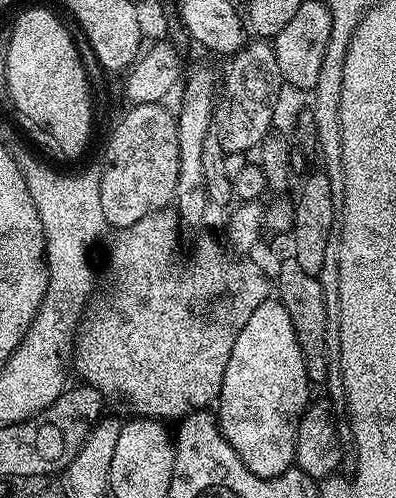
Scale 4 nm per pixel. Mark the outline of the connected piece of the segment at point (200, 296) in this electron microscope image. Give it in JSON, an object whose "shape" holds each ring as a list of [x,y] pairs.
{"shape":[[[167,206],[161,208],[159,212],[148,214],[148,218],[140,218],[140,222],[127,228],[117,229],[113,233],[114,237],[110,240],[110,308],[96,313],[91,318],[90,325],[86,329],[83,327],[77,333],[72,344],[72,368],[73,371],[74,368],[78,371],[77,379],[81,383],[90,384],[97,392],[101,392],[103,397],[119,396],[120,399],[127,400],[138,411],[135,413],[146,418],[157,418],[163,422],[181,421],[182,417],[188,413],[209,409],[217,401],[219,394],[222,393],[224,370],[228,370],[228,358],[232,358],[232,346],[236,346],[236,338],[240,334],[240,330],[244,330],[244,322],[248,322],[248,318],[252,318],[252,310],[256,310],[256,306],[260,306],[260,302],[271,299],[272,296],[271,277],[269,280],[265,270],[256,261],[250,260],[254,258],[229,260],[222,253],[223,245],[221,243],[218,245],[214,240],[204,241],[198,256],[192,257],[191,260],[185,260],[181,250],[178,249],[178,228],[180,229],[180,221],[177,211],[173,207]]]}

